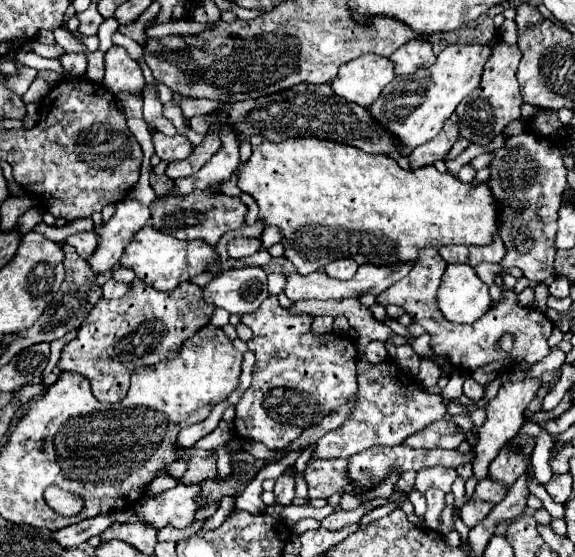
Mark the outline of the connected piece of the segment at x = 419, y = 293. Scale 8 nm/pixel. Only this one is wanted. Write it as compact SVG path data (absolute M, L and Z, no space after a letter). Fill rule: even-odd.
M424 248L424 252L420 252L416 264L412 266L410 274L402 280L398 280L396 284L392 284L390 288L386 288L376 302L382 306L394 304L404 308L406 314L412 316L414 322L418 322L428 334L430 334L430 346L438 356L448 358L456 368L460 370L476 370L484 364L494 362L502 352L498 348L498 340L502 334L512 334L514 338L514 348L512 348L512 360L524 370L532 364L536 364L538 360L542 360L544 356L548 356L550 346L548 346L548 336L552 334L552 322L536 312L536 310L528 310L516 304L516 294L514 292L506 292L506 296L492 306L480 320L476 320L476 324L452 324L448 322L442 312L436 306L436 290L440 286L440 278L444 274L446 262L442 260L442 256L438 254L436 248Z

